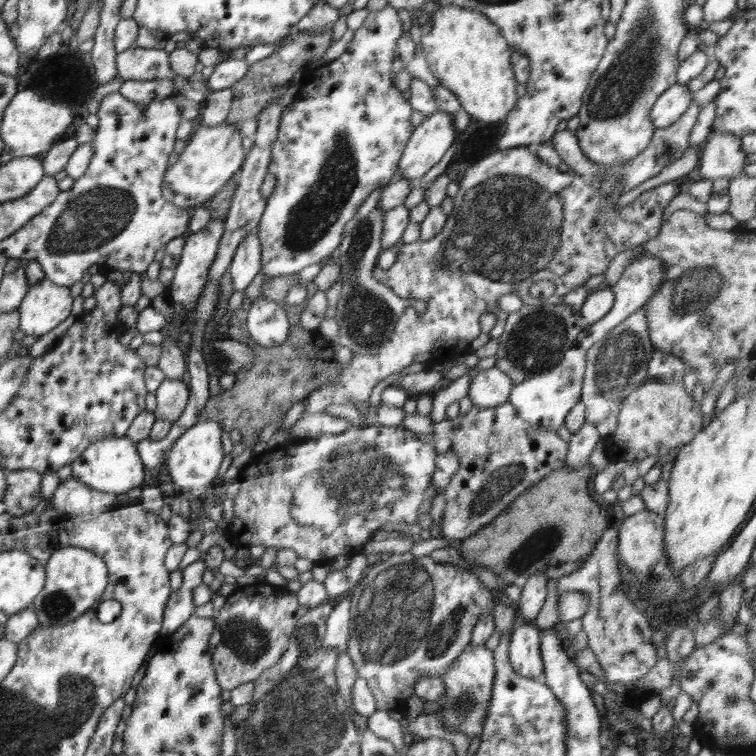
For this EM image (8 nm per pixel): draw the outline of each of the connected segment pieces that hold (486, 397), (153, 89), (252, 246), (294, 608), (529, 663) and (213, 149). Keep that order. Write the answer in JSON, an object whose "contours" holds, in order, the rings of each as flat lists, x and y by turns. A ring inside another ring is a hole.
{"contours":[[[497,366,479,370,471,380,468,396,474,405,492,408,509,400,513,380]],[[173,78,162,80,127,80,122,81,119,93,138,104,150,104,155,100,164,100,174,93]],[[256,230,250,231,238,245,232,263,227,269,232,277,234,289,243,291,252,282,254,276,260,273,261,244]],[[266,581,237,586,226,598,224,607,212,616,215,629,210,635,209,653,220,688,231,691,245,682,255,681,265,670,272,668,286,652,297,620,308,610,298,604,298,597,286,586]],[[520,622,510,637,510,664,514,672,531,680,543,672,540,652,541,631,533,622]],[[195,124,188,145,178,160,164,173,161,193,172,204,193,211,198,204,211,199,242,168,246,150,242,136,234,126,225,124,218,127]]]}

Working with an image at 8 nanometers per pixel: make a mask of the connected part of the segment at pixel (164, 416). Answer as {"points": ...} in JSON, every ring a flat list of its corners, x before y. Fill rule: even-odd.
{"points":[[186,377,180,380,163,380,156,389,156,409,153,411,155,420,176,422,184,412,189,399,189,385]]}

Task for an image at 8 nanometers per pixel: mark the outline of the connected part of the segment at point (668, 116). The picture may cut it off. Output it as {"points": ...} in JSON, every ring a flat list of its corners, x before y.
{"points":[[674,83,653,104,650,120,655,129,665,128,678,121,693,101,692,92,686,84]]}

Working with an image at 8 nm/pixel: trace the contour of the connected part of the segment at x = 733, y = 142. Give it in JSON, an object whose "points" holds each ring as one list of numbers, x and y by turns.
{"points":[[711,132,707,136,707,143,698,161,700,178,714,181,730,182,734,177,744,175,741,170,746,162,746,153,741,150,741,139,730,133]]}

